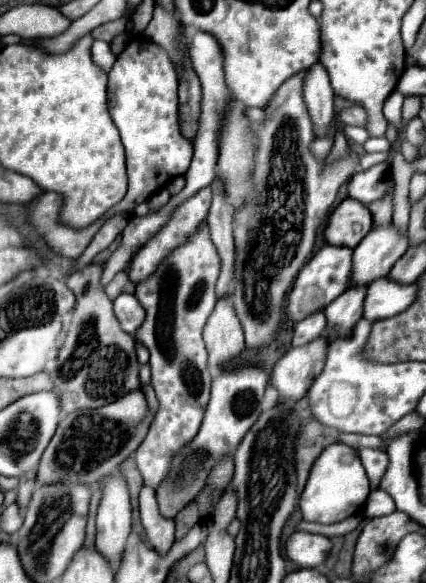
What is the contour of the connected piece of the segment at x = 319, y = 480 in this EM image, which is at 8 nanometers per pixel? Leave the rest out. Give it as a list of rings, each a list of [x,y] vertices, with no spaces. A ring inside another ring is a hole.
[[[346,444],[328,446],[314,462],[304,492],[300,496],[300,510],[304,520],[318,524],[336,524],[352,516],[368,498],[370,482],[358,458],[358,452]]]

